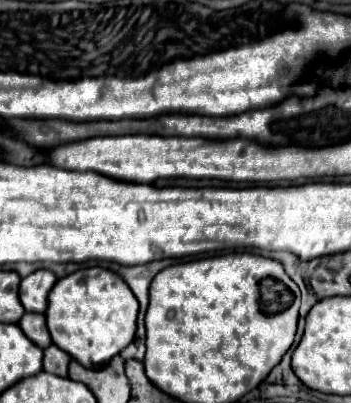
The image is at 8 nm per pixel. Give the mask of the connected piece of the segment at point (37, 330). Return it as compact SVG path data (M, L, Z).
M25 313L21 317L21 321L19 321L19 327L23 329L23 333L33 343L37 343L37 347L41 347L41 349L49 347L51 335L49 335L47 325L45 325L45 315L41 315L41 313Z

